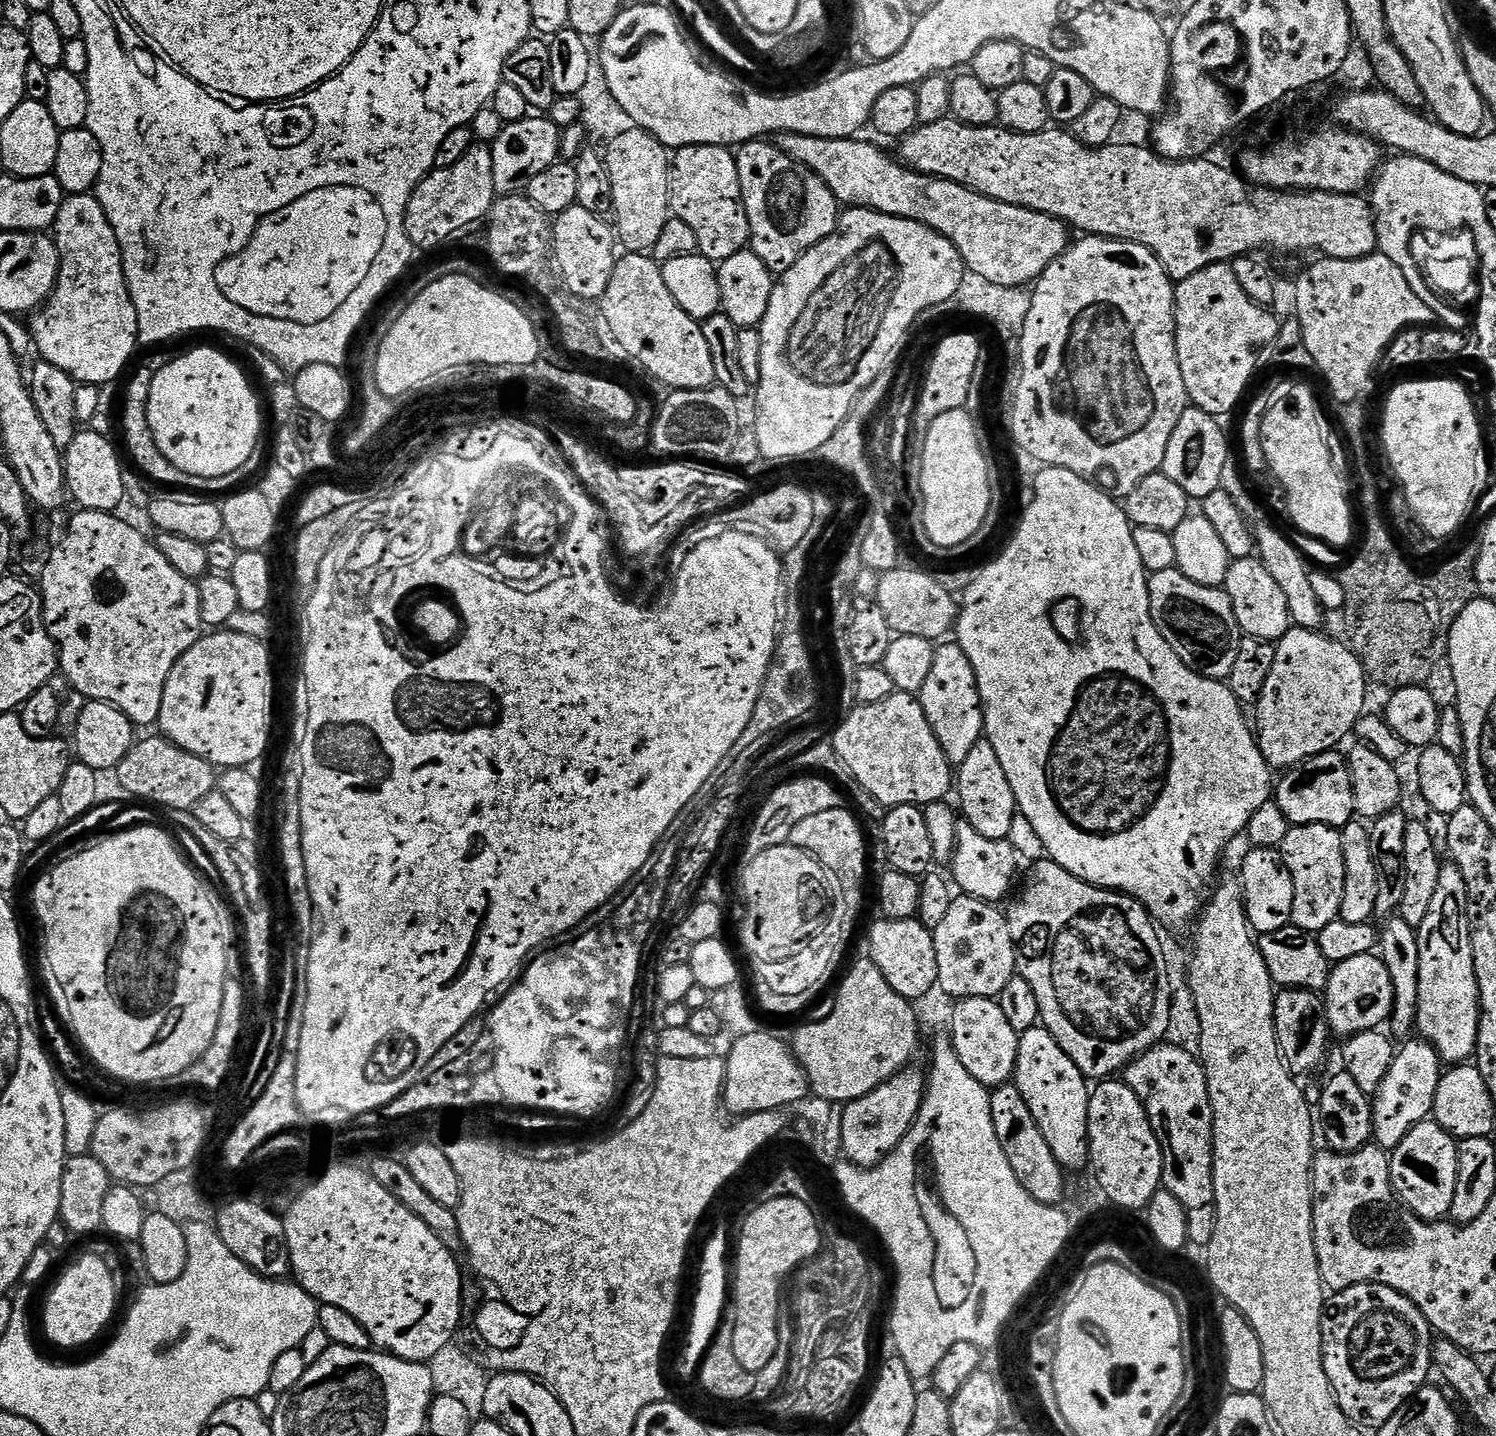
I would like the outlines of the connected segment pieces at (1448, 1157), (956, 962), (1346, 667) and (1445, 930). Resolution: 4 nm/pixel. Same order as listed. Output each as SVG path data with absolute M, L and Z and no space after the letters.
M1435 1119L1418 1122L1396 1148L1391 1149L1392 1189L1404 1207L1423 1220L1443 1220L1454 1206L1454 1186L1458 1186L1458 1140Z
M957 895L950 910L937 928L931 929L934 954L938 956L939 991L952 996L953 1001L966 998L999 997L1006 982L1017 975L1016 943L1012 940L1007 915L995 903L973 896Z
M1293 626L1282 639L1275 641L1274 666L1270 669L1270 678L1266 678L1266 686L1262 686L1260 699L1254 705L1256 743L1269 769L1295 768L1318 754L1339 749L1339 744L1355 733L1356 723L1365 715L1364 703L1368 700L1370 681L1364 664L1343 639L1335 640L1326 633L1315 628Z
M1451 862L1440 865L1438 890L1430 902L1430 914L1418 929L1418 1010L1416 1028L1430 1041L1445 1065L1473 1059L1478 1042L1478 978L1474 976L1474 950L1470 948L1468 891L1462 870Z

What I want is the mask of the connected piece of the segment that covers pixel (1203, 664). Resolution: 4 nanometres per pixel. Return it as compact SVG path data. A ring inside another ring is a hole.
M1175 567L1151 573L1148 593L1154 626L1158 626L1162 638L1170 642L1174 654L1198 674L1211 680L1227 681L1238 658L1242 633L1238 618L1234 618L1234 606L1230 606L1230 598L1223 587L1207 588L1190 582L1190 578Z

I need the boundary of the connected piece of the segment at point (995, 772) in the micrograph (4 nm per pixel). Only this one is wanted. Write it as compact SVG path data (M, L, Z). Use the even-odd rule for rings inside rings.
M981 738L971 748L966 762L959 764L954 776L954 792L960 795L958 808L963 819L968 820L978 834L995 840L1007 840L1018 809L1014 790L1010 790L1010 781L1006 778L1006 770L1002 770L1002 762L987 738Z

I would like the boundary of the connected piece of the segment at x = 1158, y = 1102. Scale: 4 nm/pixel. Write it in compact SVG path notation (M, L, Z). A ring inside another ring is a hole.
M1161 1042L1150 1051L1136 1057L1123 1069L1122 1079L1130 1086L1130 1090L1134 1090L1134 1094L1138 1094L1150 1118L1150 1126L1154 1126L1154 1134L1162 1146L1164 1159L1163 1187L1170 1194L1174 1194L1174 1198L1182 1202L1182 1210L1186 1210L1189 1245L1207 1246L1214 1238L1216 1225L1216 1199L1212 1173L1212 1103L1208 1089L1208 1076L1204 1073L1204 1065L1193 1053L1191 1056L1186 1049L1168 1043Z

